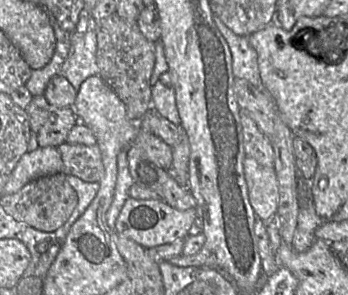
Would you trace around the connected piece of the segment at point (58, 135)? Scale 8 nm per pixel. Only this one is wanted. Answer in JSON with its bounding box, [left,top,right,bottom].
[38,107,79,147]

